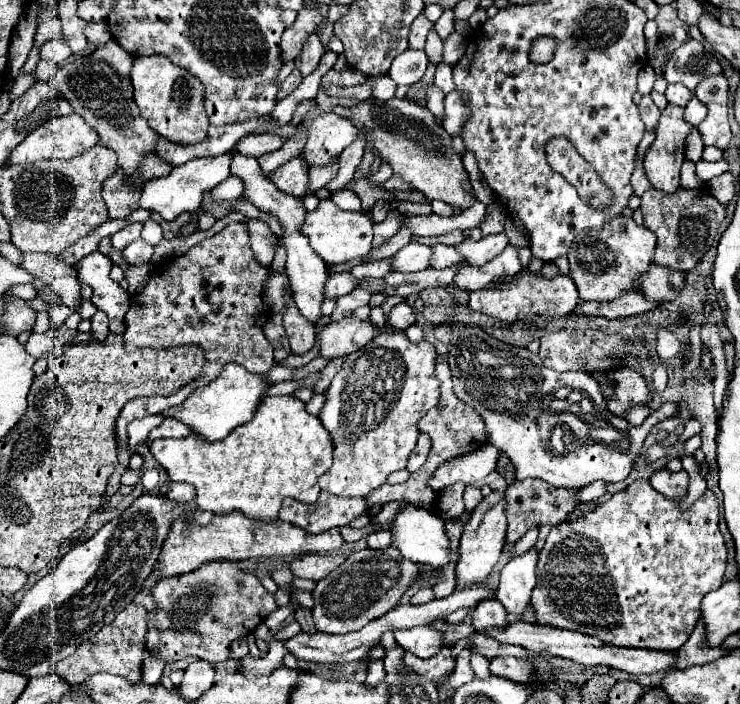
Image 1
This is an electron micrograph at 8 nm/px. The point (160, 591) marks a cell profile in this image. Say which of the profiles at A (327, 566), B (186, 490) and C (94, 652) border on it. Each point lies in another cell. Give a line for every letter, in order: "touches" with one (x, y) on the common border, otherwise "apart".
A: apart
B: apart
C: touches (146, 631)

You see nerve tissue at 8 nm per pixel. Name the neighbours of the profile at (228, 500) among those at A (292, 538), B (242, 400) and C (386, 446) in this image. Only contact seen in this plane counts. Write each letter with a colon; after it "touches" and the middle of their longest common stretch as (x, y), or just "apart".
A: touches (246, 515)
B: touches (231, 430)
C: touches (332, 453)

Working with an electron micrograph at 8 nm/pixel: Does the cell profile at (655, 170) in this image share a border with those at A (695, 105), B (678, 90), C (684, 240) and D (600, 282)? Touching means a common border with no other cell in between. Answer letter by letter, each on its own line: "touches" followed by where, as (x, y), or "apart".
A: touches (685, 118)
B: touches (676, 104)
C: touches (665, 190)
D: apart

